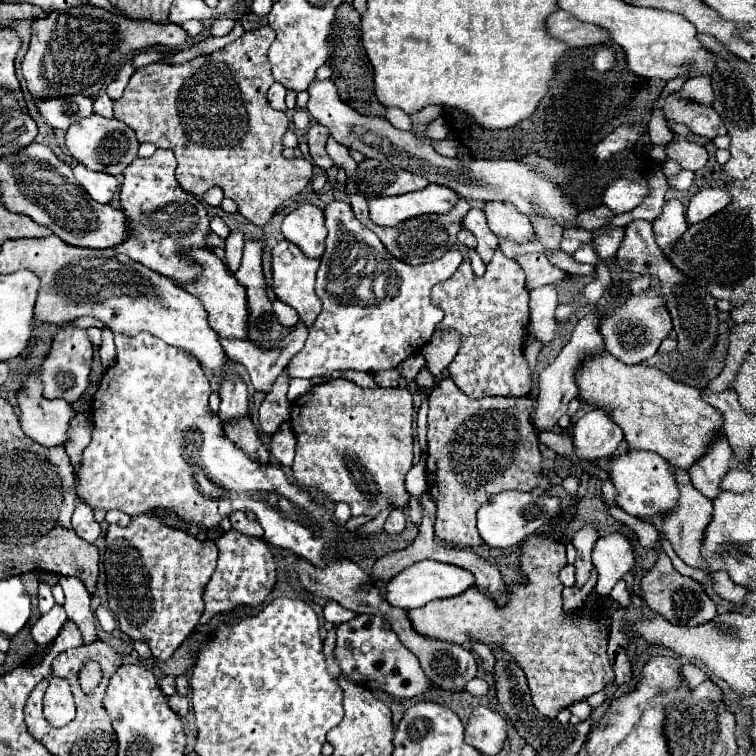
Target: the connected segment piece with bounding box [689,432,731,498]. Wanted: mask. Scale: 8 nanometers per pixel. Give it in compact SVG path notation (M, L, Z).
M717 432L713 442L709 444L709 450L705 452L705 458L699 458L691 468L689 476L693 486L701 490L707 498L715 498L719 490L721 478L729 472L731 462L731 446L727 442L727 436L723 432Z

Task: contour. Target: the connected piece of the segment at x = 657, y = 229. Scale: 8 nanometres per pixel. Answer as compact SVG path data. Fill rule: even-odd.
M667 200L663 204L659 218L653 220L653 234L661 250L667 252L671 244L679 240L685 228L687 228L687 220L685 220L683 204L679 200Z

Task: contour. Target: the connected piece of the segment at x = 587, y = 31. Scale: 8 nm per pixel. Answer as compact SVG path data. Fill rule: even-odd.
M555 10L549 16L549 20L545 20L545 28L547 28L549 36L565 42L571 48L595 46L595 44L603 44L609 40L605 30L601 30L599 26L593 26L593 24L579 22L565 10Z

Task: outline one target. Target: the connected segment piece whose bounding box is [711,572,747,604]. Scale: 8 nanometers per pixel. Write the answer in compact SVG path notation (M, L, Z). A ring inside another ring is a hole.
M725 572L711 574L711 578L713 578L713 584L715 584L715 592L717 592L721 598L725 598L725 600L729 600L729 602L735 602L735 604L743 602L747 590L745 590L743 586L733 584Z

